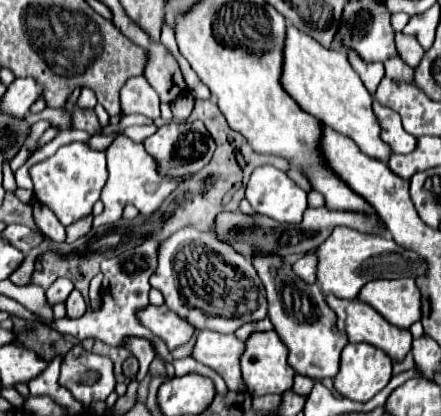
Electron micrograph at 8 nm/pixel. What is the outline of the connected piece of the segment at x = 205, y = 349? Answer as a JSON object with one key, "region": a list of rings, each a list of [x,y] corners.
{"region":[[[201,330],[193,350],[193,358],[213,368],[225,380],[229,390],[245,390],[239,372],[239,358],[243,350],[245,344],[235,334]]]}

